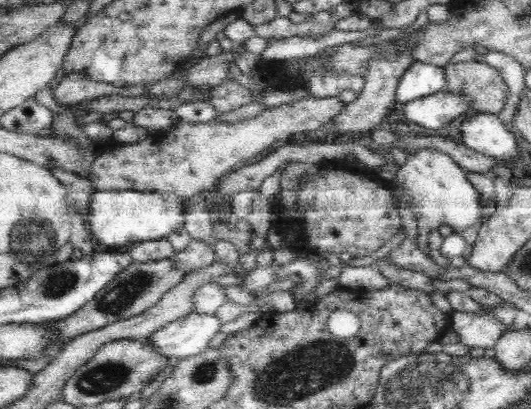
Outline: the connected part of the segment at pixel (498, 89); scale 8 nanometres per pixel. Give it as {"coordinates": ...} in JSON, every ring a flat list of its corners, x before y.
{"coordinates":[[478,60,449,63,444,66,446,91,467,96,479,113,498,115,510,90,499,69]]}

